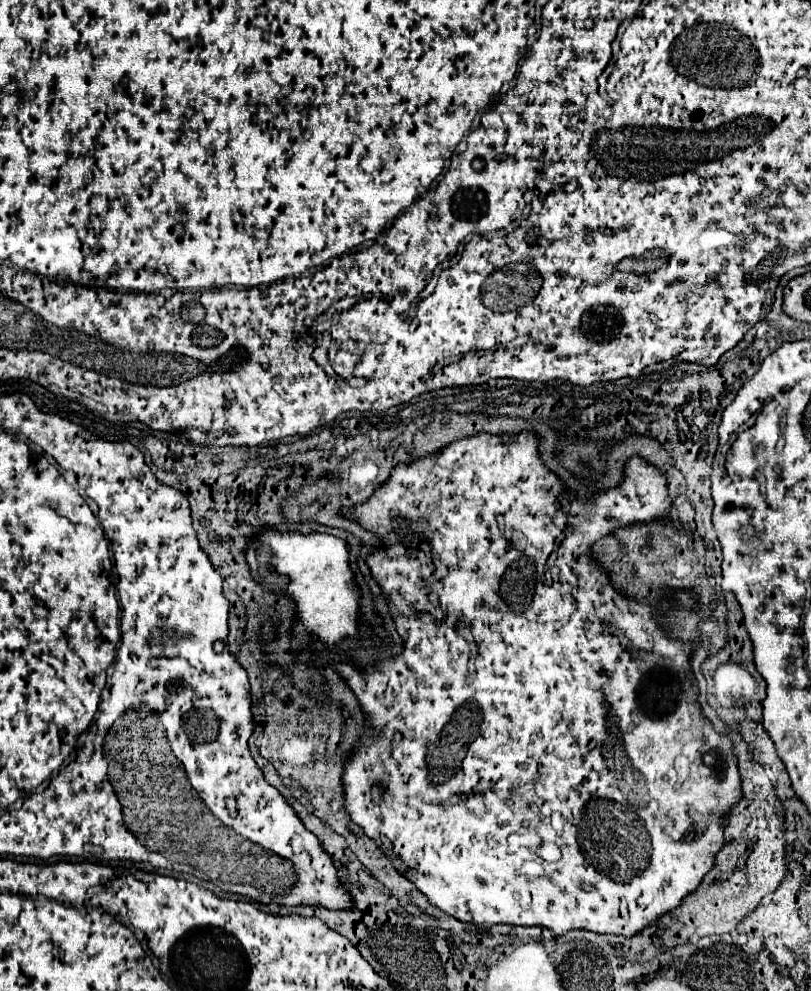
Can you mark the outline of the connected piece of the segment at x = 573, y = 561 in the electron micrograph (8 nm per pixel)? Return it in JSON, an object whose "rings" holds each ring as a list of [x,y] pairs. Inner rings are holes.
{"rings":[[[483,432],[483,434],[473,436],[473,438],[467,438],[467,440],[457,440],[457,442],[449,444],[447,448],[443,448],[443,450],[441,450],[439,454],[435,454],[435,456],[417,460],[417,462],[413,462],[413,464],[409,464],[409,466],[403,466],[403,464],[397,466],[397,468],[393,470],[393,474],[389,476],[389,480],[373,494],[373,498],[367,500],[363,506],[359,506],[359,508],[355,510],[353,516],[357,516],[357,520],[359,520],[359,516],[361,516],[359,512],[365,510],[367,516],[365,516],[365,520],[361,520],[361,524],[363,524],[365,528],[377,532],[379,536],[383,536],[385,542],[389,544],[389,548],[387,548],[385,552],[377,552],[377,554],[373,554],[373,556],[367,558],[367,564],[369,564],[369,568],[371,568],[373,578],[377,580],[377,584],[379,584],[381,588],[391,590],[391,592],[393,592],[393,590],[401,592],[401,596],[403,596],[417,612],[431,612],[431,614],[435,614],[437,602],[439,602],[439,610],[441,610],[441,612],[439,612],[439,622],[417,622],[415,616],[399,616],[399,620],[397,620],[397,630],[399,630],[401,638],[405,640],[405,652],[403,652],[401,656],[397,656],[395,660],[391,660],[391,662],[383,662],[383,664],[379,664],[379,666],[367,666],[367,668],[363,670],[365,676],[361,676],[361,670],[355,668],[353,664],[335,664],[335,668],[343,674],[343,678],[347,680],[347,684],[349,684],[349,686],[353,688],[353,692],[357,694],[363,712],[367,712],[367,716],[369,716],[365,738],[357,744],[357,750],[353,752],[353,756],[349,758],[349,762],[345,762],[343,784],[345,784],[347,812],[349,812],[351,820],[353,820],[355,824],[359,824],[359,826],[363,828],[363,832],[365,832],[369,838],[373,838],[373,840],[393,858],[395,868],[397,868],[403,876],[407,876],[407,878],[429,898],[429,902],[431,902],[433,906],[441,908],[443,912],[447,912],[447,914],[451,914],[451,916],[455,916],[455,918],[459,918],[459,920],[463,920],[463,922],[471,922],[471,924],[485,926],[485,928],[489,928],[489,926],[493,926],[493,924],[545,926],[545,928],[549,928],[551,932],[555,932],[557,936],[559,936],[559,934],[565,934],[567,930],[575,930],[575,928],[585,928],[585,930],[593,930],[593,932],[599,932],[599,934],[623,934],[623,936],[633,936],[633,934],[637,934],[639,930],[643,930],[645,924],[651,924],[655,918],[659,918],[659,916],[663,916],[665,912],[677,908],[677,904],[681,904],[681,900],[683,900],[689,892],[693,892],[693,890],[697,888],[697,884],[701,882],[701,878],[703,878],[703,876],[707,874],[707,870],[713,866],[713,854],[723,846],[723,844],[721,844],[721,842],[723,842],[723,840],[721,840],[721,838],[723,838],[723,822],[725,822],[725,820],[723,820],[723,814],[741,798],[741,782],[739,782],[739,772],[737,772],[737,758],[733,756],[731,740],[725,738],[725,736],[719,736],[719,734],[713,730],[713,726],[701,716],[701,710],[699,710],[699,704],[697,704],[697,692],[695,692],[695,688],[691,688],[689,676],[687,676],[687,672],[683,670],[683,668],[689,668],[689,664],[687,664],[689,660],[687,660],[687,658],[689,658],[689,654],[691,654],[691,648],[681,646],[677,640],[667,638],[667,634],[663,634],[663,630],[659,628],[659,624],[653,620],[653,608],[651,608],[651,606],[639,604],[639,602],[631,602],[631,600],[619,596],[619,594],[611,588],[607,576],[605,576],[597,566],[593,566],[593,564],[589,562],[589,548],[591,548],[591,544],[597,542],[601,536],[609,534],[613,528],[619,528],[619,526],[625,526],[625,524],[633,524],[633,522],[649,522],[649,520],[653,520],[653,518],[661,518],[661,516],[667,514],[667,510],[669,510],[669,498],[667,498],[667,488],[665,488],[665,474],[659,472],[657,468],[649,466],[649,464],[647,464],[645,460],[641,460],[641,458],[631,458],[631,460],[627,462],[627,466],[625,466],[625,480],[621,482],[619,488],[601,492],[601,494],[597,494],[593,500],[587,500],[587,502],[585,502],[585,500],[581,500],[581,498],[571,498],[569,494],[565,494],[565,490],[563,490],[559,478],[557,478],[551,470],[547,470],[547,468],[543,466],[543,462],[539,460],[537,444],[539,444],[537,438],[535,438],[533,434],[525,434],[525,432],[521,432],[521,434],[517,434],[517,436],[491,436],[491,434]],[[399,522],[411,524],[413,528],[417,528],[419,532],[425,534],[425,546],[421,544],[419,548],[427,548],[427,538],[429,538],[429,552],[431,552],[429,558],[433,558],[433,562],[431,562],[431,564],[435,564],[433,568],[423,568],[423,564],[417,564],[417,558],[419,558],[419,556],[413,556],[415,560],[409,558],[407,546],[405,546],[405,544],[397,544],[397,542],[393,542],[393,540],[389,538],[391,532],[393,532],[393,526],[399,524]],[[471,662],[475,662],[477,676],[473,676],[473,672],[471,672],[471,668],[469,668]],[[681,756],[693,756],[693,760],[689,760],[687,766],[681,766],[681,764],[683,764],[683,762],[679,762]],[[531,806],[533,806],[535,810],[539,810],[539,812],[559,812],[559,814],[563,816],[563,820],[565,820],[565,838],[569,838],[569,848],[561,848],[561,858],[559,858],[557,862],[553,862],[553,864],[549,864],[549,862],[543,860],[535,850],[525,848],[525,846],[519,848],[519,850],[513,852],[513,854],[509,854],[509,850],[507,850],[507,848],[509,848],[509,842],[507,842],[507,836],[509,836],[509,834],[513,834],[513,832],[525,834],[525,832],[529,830],[529,824],[527,824],[527,822],[529,822],[529,818],[527,818],[527,808],[531,808]],[[527,860],[533,860],[533,862],[541,864],[543,870],[545,870],[543,876],[525,876],[525,874],[521,874],[519,870],[521,870],[521,866],[523,866]],[[623,898],[627,900],[627,906],[629,906],[629,918],[623,918],[621,912],[619,912],[619,900],[623,900]]]}

